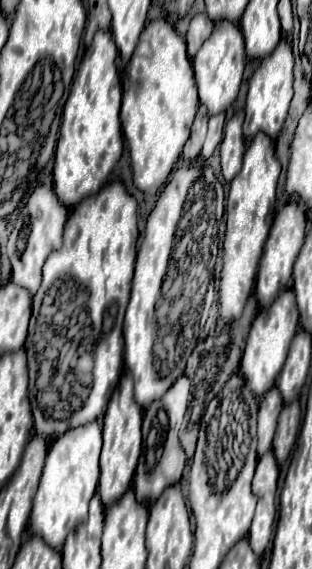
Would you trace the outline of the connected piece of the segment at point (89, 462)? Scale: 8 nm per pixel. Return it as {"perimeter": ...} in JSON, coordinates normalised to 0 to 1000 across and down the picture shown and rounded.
{"perimeter":[[[285,742],[272,749],[215,756],[157,787],[138,837],[106,875],[93,931],[131,942],[176,967],[196,967],[215,935],[279,910],[279,889],[311,861],[317,844],[317,794],[324,794],[317,742]]]}

